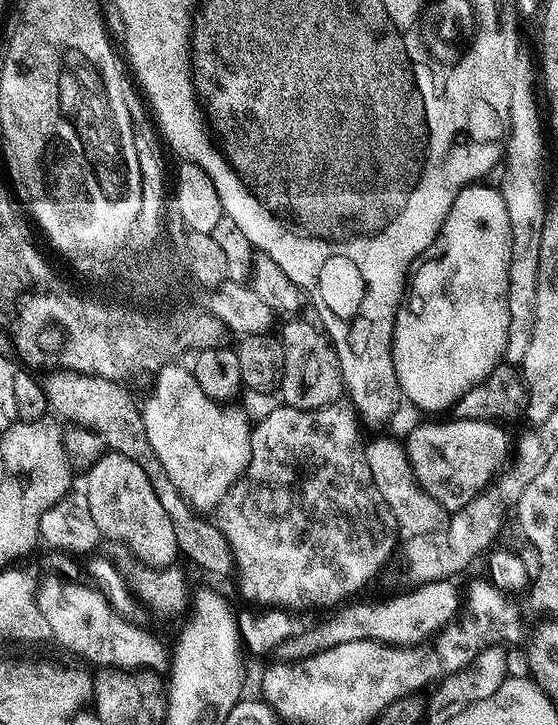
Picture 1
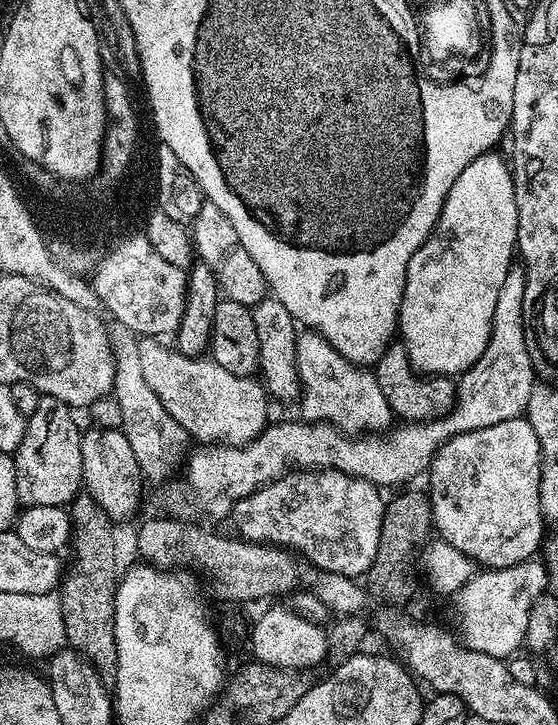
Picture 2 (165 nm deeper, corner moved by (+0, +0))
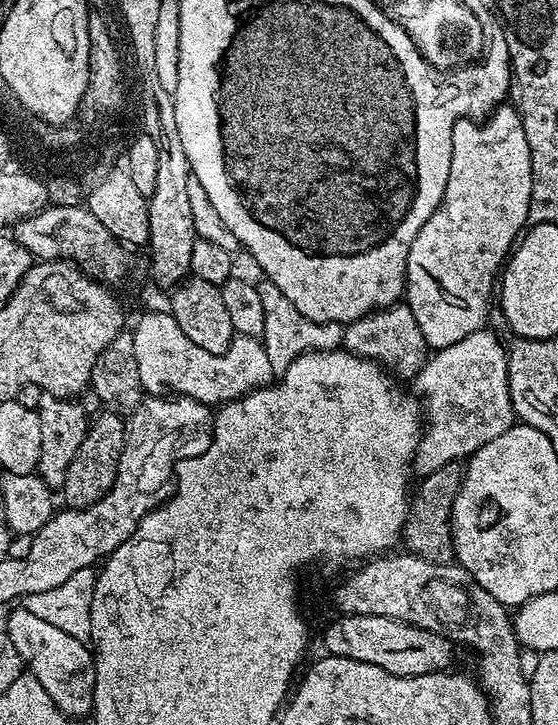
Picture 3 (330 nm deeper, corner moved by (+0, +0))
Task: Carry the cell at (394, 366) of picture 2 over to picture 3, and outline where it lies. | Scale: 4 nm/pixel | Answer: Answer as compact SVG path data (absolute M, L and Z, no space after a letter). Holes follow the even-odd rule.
M407 302L376 308L352 321L345 327L342 344L347 351L355 353L363 360L375 360L377 364L397 377L415 378L424 369L424 364L430 355L426 338L422 335L422 329L418 327L418 322L414 319Z

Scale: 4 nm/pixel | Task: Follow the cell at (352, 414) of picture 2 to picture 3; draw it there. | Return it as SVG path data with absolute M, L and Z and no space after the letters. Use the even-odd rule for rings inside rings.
M267 278L261 279L258 287L262 298L262 322L264 323L264 334L262 343L266 350L266 358L270 358L270 366L273 373L283 374L290 366L290 362L303 352L326 352L341 347L345 325L334 322L314 322L274 286L274 282Z

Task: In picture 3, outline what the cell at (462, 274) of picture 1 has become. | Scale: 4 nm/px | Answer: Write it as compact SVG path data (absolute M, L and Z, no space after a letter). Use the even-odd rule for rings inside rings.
M497 107L483 122L477 122L472 118L457 121L452 131L450 174L446 182L444 197L436 208L436 212L430 214L426 226L422 226L422 230L418 230L418 238L414 238L414 242L410 246L408 279L406 281L406 302L414 314L414 319L418 322L418 327L422 329L422 335L426 338L429 349L432 350L454 346L454 342L462 342L462 338L466 338L466 334L474 334L474 330L485 327L486 321L484 319L488 316L488 299L491 296L493 299L494 285L497 283L498 273L517 243L522 229L529 223L528 207L530 206L530 198L532 197L532 159L530 158L530 146L526 142L526 130L520 121L519 111L515 107L504 107Z

